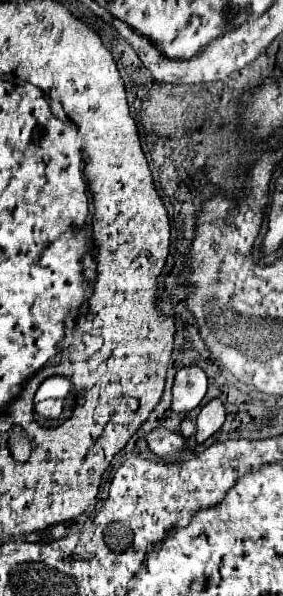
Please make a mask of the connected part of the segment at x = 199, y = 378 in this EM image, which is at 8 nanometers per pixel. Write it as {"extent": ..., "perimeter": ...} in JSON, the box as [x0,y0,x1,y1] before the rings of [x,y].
{"extent":[173,367,207,413],"perimeter":[[[183,367],[175,375],[173,405],[175,413],[187,413],[195,409],[207,391],[207,377],[199,367]]]}

